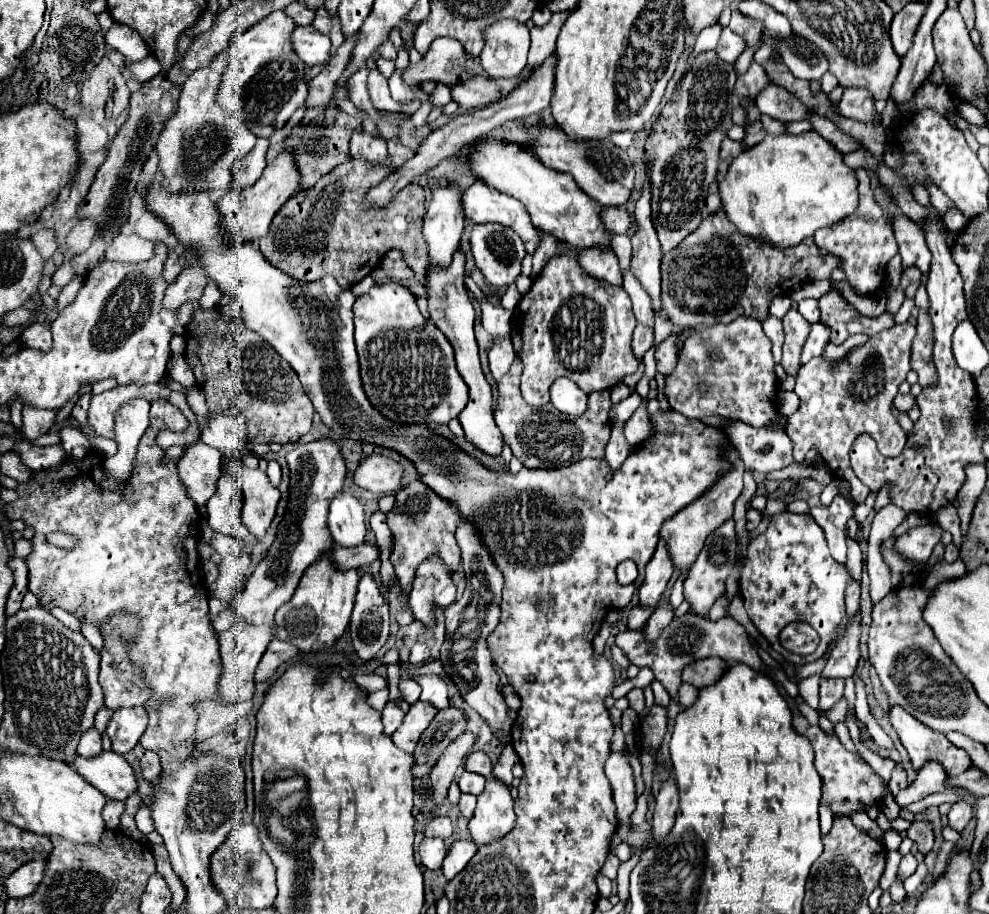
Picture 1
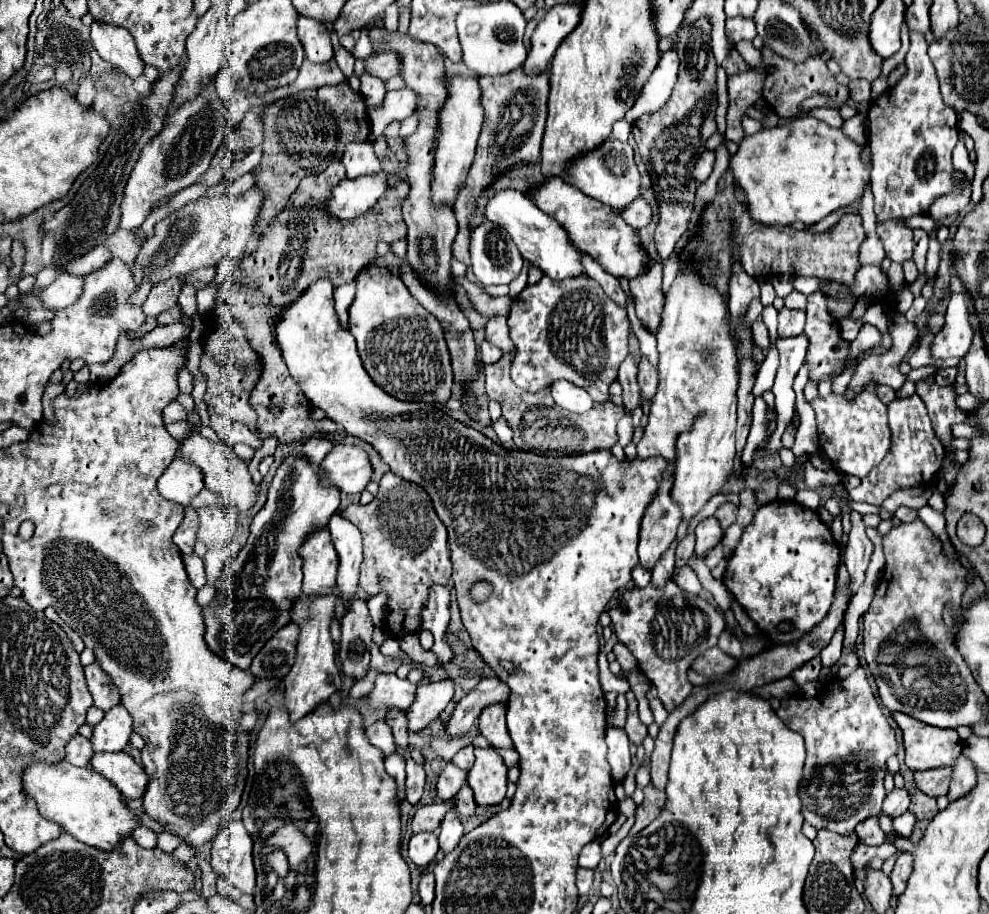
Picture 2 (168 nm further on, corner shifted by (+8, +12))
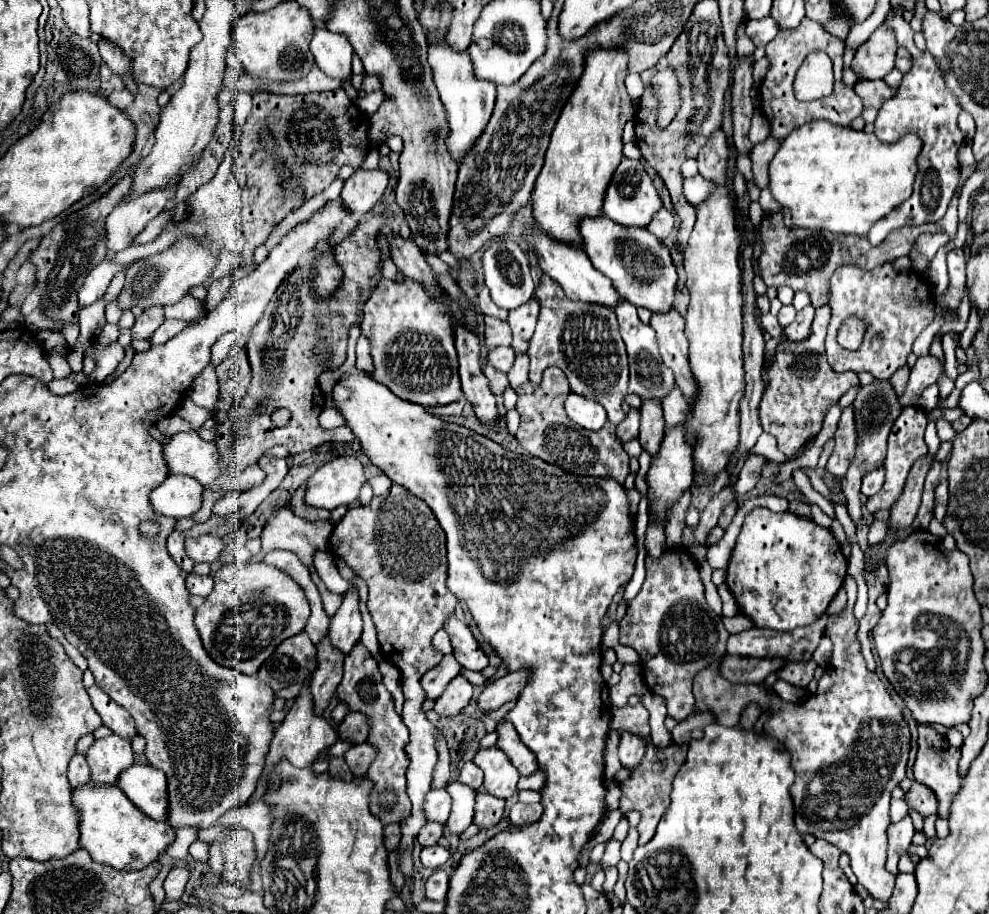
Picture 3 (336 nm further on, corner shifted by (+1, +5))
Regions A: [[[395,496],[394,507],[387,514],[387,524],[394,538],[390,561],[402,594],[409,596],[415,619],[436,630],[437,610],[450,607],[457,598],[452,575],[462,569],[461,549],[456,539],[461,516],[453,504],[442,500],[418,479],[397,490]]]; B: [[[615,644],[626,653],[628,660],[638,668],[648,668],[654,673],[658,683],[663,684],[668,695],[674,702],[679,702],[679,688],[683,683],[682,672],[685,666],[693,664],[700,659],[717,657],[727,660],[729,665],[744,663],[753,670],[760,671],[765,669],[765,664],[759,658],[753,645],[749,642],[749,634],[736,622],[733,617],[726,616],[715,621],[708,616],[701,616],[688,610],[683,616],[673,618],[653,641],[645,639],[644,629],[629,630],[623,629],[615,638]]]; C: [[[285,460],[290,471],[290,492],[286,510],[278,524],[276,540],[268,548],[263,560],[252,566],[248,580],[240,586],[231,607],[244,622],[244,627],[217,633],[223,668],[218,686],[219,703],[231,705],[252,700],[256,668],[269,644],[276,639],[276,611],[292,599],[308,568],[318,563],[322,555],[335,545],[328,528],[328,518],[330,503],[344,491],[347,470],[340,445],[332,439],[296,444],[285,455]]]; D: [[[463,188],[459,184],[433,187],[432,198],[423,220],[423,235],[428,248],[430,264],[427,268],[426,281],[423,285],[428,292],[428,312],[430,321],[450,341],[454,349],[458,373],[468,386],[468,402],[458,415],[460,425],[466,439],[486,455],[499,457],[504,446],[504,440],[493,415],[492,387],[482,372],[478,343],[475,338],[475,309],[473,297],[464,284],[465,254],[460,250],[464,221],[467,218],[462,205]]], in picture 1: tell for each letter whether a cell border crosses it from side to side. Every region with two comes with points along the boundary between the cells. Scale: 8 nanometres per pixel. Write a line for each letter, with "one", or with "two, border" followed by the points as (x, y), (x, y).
A: two, border (451, 575), (436, 556), (429, 557), (416, 570), (409, 595)
B: one
C: one
D: two, border (458, 246), (453, 252), (449, 264), (439, 266), (430, 263)

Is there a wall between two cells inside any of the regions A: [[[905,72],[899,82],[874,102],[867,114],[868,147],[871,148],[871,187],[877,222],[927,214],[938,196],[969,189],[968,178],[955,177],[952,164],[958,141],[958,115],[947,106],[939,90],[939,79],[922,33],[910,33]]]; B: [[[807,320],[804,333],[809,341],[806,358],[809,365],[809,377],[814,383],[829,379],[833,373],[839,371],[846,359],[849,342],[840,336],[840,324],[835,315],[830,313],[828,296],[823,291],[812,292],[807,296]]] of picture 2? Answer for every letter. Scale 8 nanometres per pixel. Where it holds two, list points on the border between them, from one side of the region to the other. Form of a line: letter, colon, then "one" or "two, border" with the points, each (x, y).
A: one
B: one

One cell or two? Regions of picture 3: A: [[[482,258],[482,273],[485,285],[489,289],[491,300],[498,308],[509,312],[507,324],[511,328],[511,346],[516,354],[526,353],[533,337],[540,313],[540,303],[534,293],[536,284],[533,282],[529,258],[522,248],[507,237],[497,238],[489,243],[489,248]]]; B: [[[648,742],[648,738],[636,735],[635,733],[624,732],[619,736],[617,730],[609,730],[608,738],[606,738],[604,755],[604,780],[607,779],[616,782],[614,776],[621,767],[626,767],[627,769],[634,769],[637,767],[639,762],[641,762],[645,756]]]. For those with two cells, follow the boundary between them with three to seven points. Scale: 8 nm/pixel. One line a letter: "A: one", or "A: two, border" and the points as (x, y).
A: two, border (534, 297), (521, 305), (509, 312)
B: two, border (620, 736), (617, 744), (617, 757), (622, 766)

